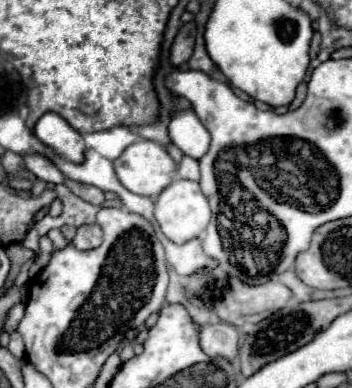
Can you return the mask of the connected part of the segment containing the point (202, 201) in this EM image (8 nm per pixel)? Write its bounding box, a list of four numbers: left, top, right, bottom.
[155,179,211,243]

